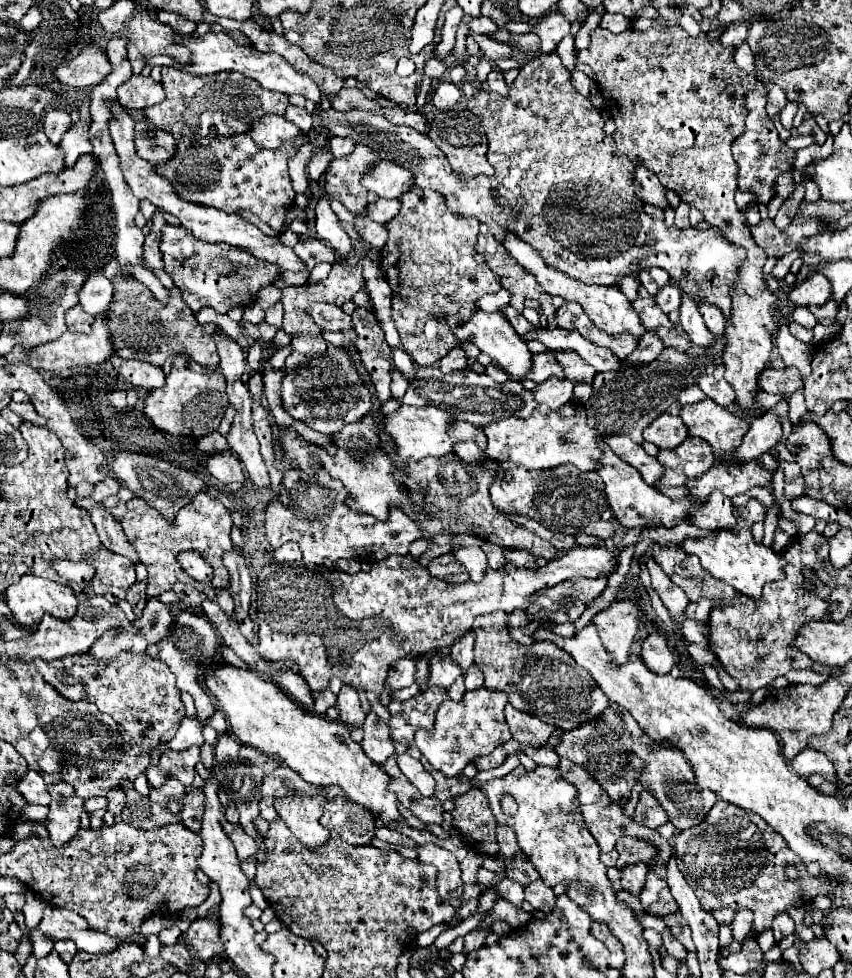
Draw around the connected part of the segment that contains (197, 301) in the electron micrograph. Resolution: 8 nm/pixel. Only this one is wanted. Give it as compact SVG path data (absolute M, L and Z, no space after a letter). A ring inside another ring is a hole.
M166 224L162 228L162 242L160 242L160 252L162 252L162 262L164 270L170 274L174 284L182 290L184 302L190 306L190 310L196 314L200 308L208 306L214 308L218 314L226 314L232 306L248 306L248 300L254 300L258 290L262 286L268 286L274 282L274 276L280 274L278 266L268 266L266 262L256 264L256 268L246 270L244 274L234 274L232 266L224 268L222 256L230 254L230 246L226 244L210 244L194 238L186 228L182 226L170 226ZM206 270L224 270L230 272L228 276L206 276Z

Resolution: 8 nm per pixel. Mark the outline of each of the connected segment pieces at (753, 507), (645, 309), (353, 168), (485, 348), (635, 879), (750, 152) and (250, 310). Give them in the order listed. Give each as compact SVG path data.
M750 498L748 504L744 506L734 506L734 516L736 516L736 528L732 532L738 532L742 528L752 528L754 522L764 522L768 508L760 504L756 498Z
M640 286L638 298L632 302L632 308L634 308L636 314L640 316L642 326L644 326L646 330L656 330L658 326L664 326L664 328L668 328L668 330L674 330L674 328L676 328L676 326L670 322L668 314L664 314L664 312L660 310L660 306L658 306L656 300L654 300L654 296L650 296L644 286Z
M358 144L352 154L336 158L324 174L326 178L324 188L328 188L326 192L330 194L330 198L340 200L352 214L364 212L368 204L366 200L368 192L360 186L360 180L376 162L380 162L380 158L364 144Z
M478 312L470 322L466 322L464 326L458 326L456 336L464 342L478 346L484 354L488 354L494 362L498 362L498 366L502 366L516 380L522 380L526 374L532 372L532 356L534 354L528 350L526 342L516 334L516 330L512 328L512 324L508 322L508 318L502 312L492 312L492 314Z
M642 862L626 866L626 870L622 870L620 884L630 894L638 896L640 890L642 890L642 886L644 886L644 882L646 882L646 874L648 874L648 870L646 870L646 864L642 864Z
M760 88L760 90L752 90L746 94L746 130L740 138L736 138L732 142L732 154L734 160L740 168L738 172L738 186L740 190L748 192L752 190L754 194L762 194L762 202L768 204L774 196L774 184L780 172L792 170L794 168L794 158L796 152L792 148L788 148L786 142L780 140L776 128L774 128L774 120L768 116L766 112L766 100L768 100L768 90Z
M252 304L246 308L244 312L244 320L252 322L252 324L260 324L264 320L264 310L260 308L260 304Z

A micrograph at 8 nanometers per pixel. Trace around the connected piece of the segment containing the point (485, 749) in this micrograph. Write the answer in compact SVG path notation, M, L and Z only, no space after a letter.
M488 688L466 692L460 702L446 700L438 708L434 732L418 730L416 746L436 770L444 772L446 776L458 776L476 758L490 754L500 744L500 740L504 744L512 738L504 718L506 704L508 696L502 690L488 690Z

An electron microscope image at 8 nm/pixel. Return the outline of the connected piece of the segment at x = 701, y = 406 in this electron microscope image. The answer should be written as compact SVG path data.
M704 398L704 400L700 400L696 404L690 404L690 406L682 406L680 408L680 418L684 420L684 424L688 428L688 434L692 438L706 440L716 452L722 452L722 454L728 454L730 450L740 446L742 436L746 434L746 420L730 414L726 408L718 406L716 402L710 402L710 398Z

